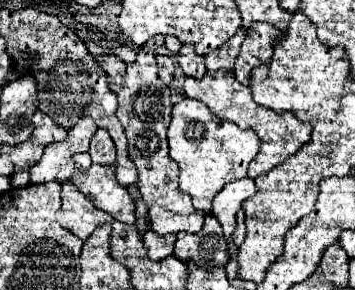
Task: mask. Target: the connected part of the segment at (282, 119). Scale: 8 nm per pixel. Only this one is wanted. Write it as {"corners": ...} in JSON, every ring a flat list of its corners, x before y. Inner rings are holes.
{"corners":[[215,70,215,72,207,72,201,80,195,78,187,78,185,86,183,86,185,94,189,98,195,98,203,104,207,104,207,108,219,116,225,118,233,124,237,124,239,128,247,130,255,130,257,136,261,138,261,150,255,156,255,160,249,164,249,172,251,174,259,174,259,172,267,172,269,168,281,164,283,160,287,160,289,156,293,156,303,144,309,142,311,138,311,124,305,124,301,120,297,120,297,116,293,116,291,112,273,112,271,108,259,106,255,104,249,86,239,84,239,80,235,78,233,72,225,72,225,70]]}

